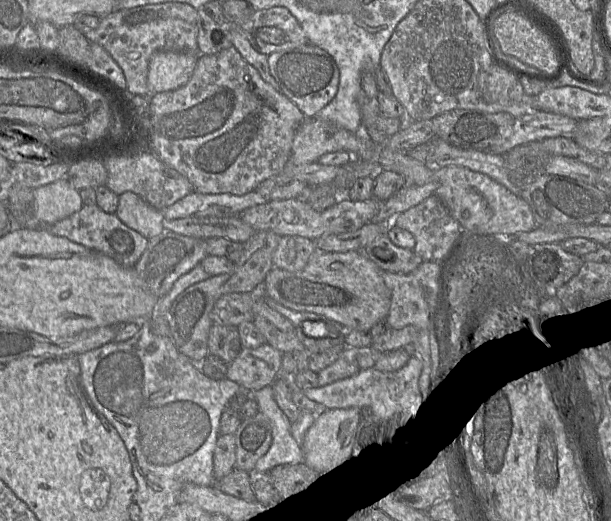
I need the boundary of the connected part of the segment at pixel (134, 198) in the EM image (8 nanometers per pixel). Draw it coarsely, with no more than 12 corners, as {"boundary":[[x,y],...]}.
{"boundary":[[133,192],[116,215],[147,240],[164,230],[162,211]]}

